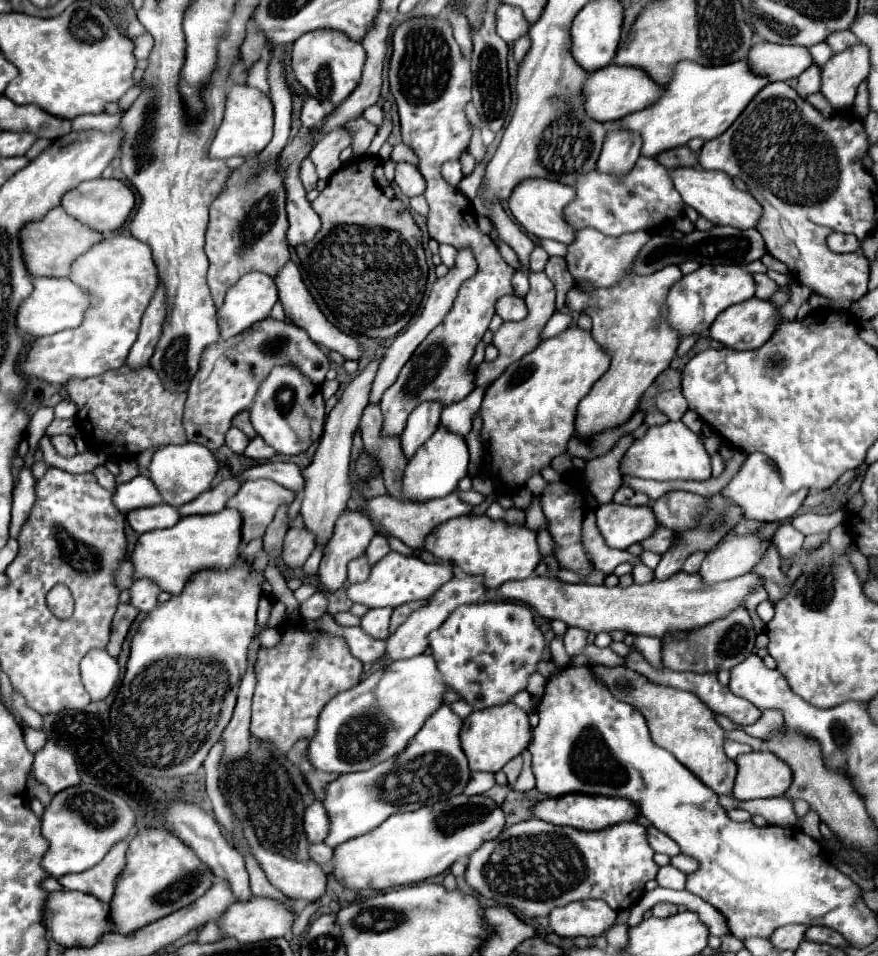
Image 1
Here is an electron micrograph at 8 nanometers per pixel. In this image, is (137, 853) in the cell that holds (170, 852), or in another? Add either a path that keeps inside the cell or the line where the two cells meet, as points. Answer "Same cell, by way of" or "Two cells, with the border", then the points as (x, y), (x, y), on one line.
Same cell, by way of (153, 863)

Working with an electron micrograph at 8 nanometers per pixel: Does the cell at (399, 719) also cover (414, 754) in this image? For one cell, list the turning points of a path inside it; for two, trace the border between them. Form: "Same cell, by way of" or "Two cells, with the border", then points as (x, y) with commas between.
Two cells, with the border (339, 775), (370, 770), (370, 768), (403, 752), (408, 742), (414, 736), (417, 736), (426, 720), (433, 716), (434, 712), (437, 712), (443, 705)

